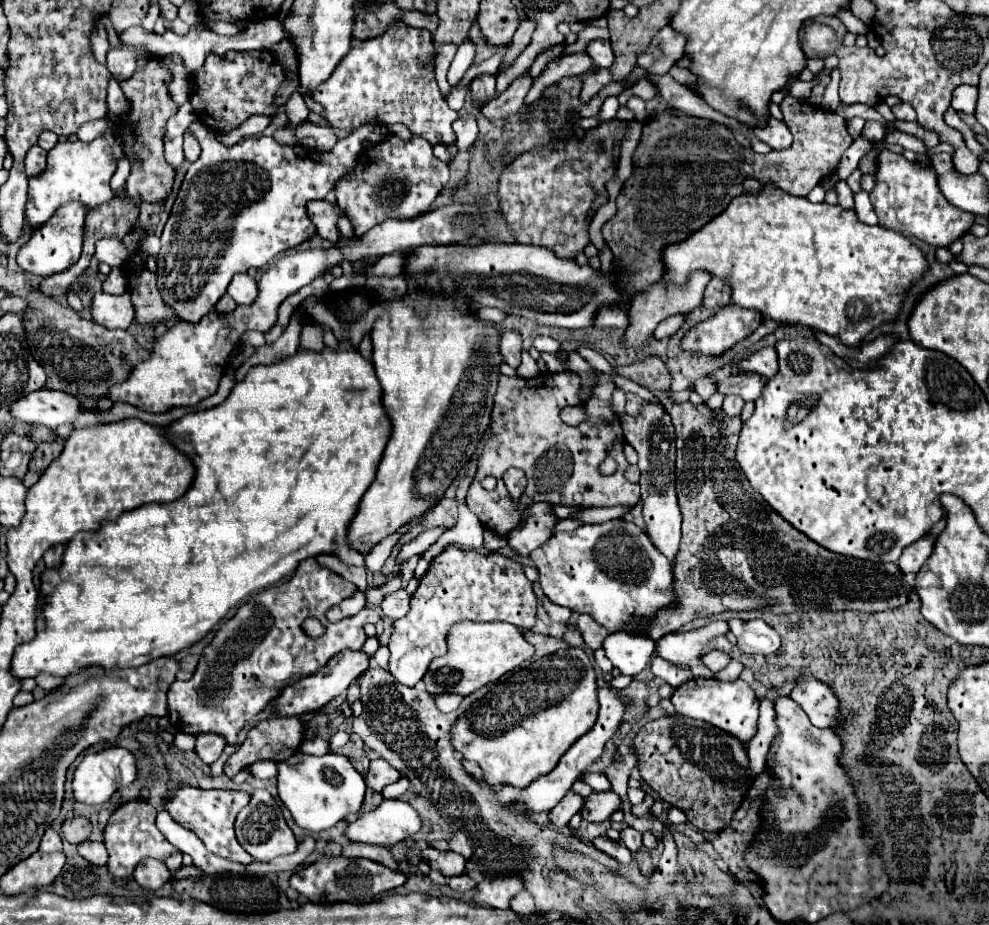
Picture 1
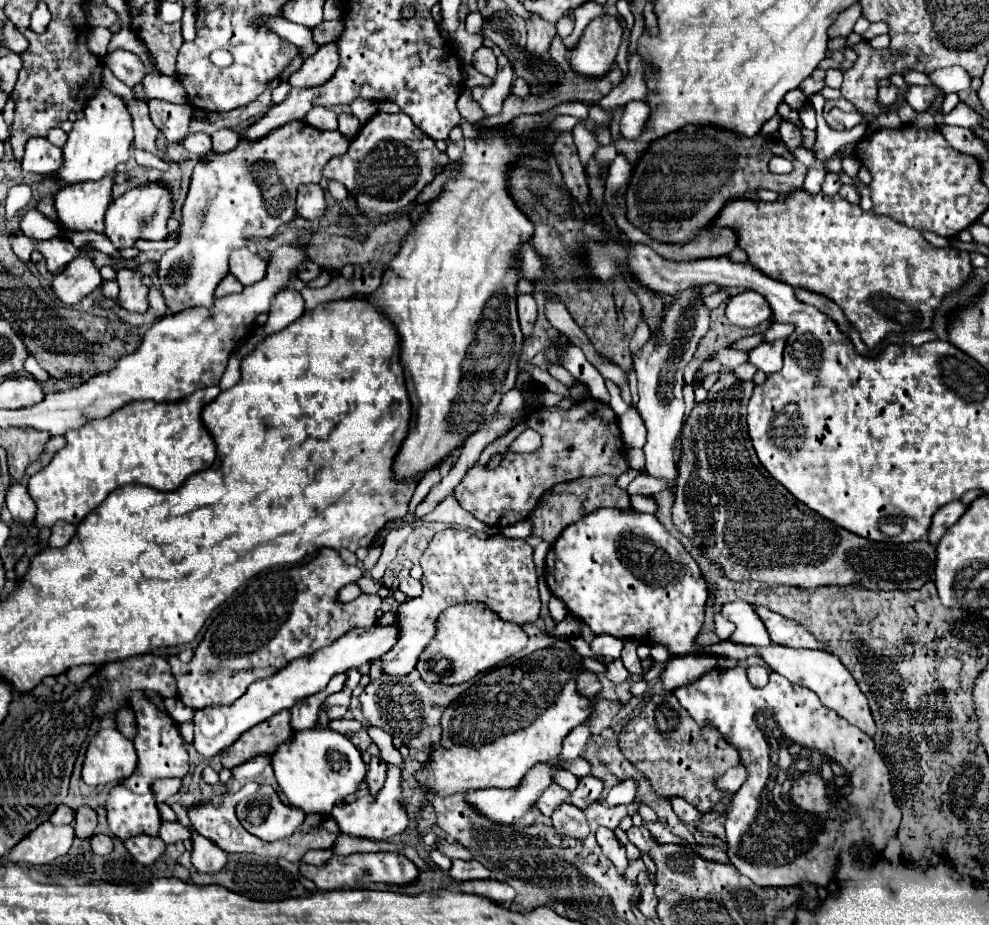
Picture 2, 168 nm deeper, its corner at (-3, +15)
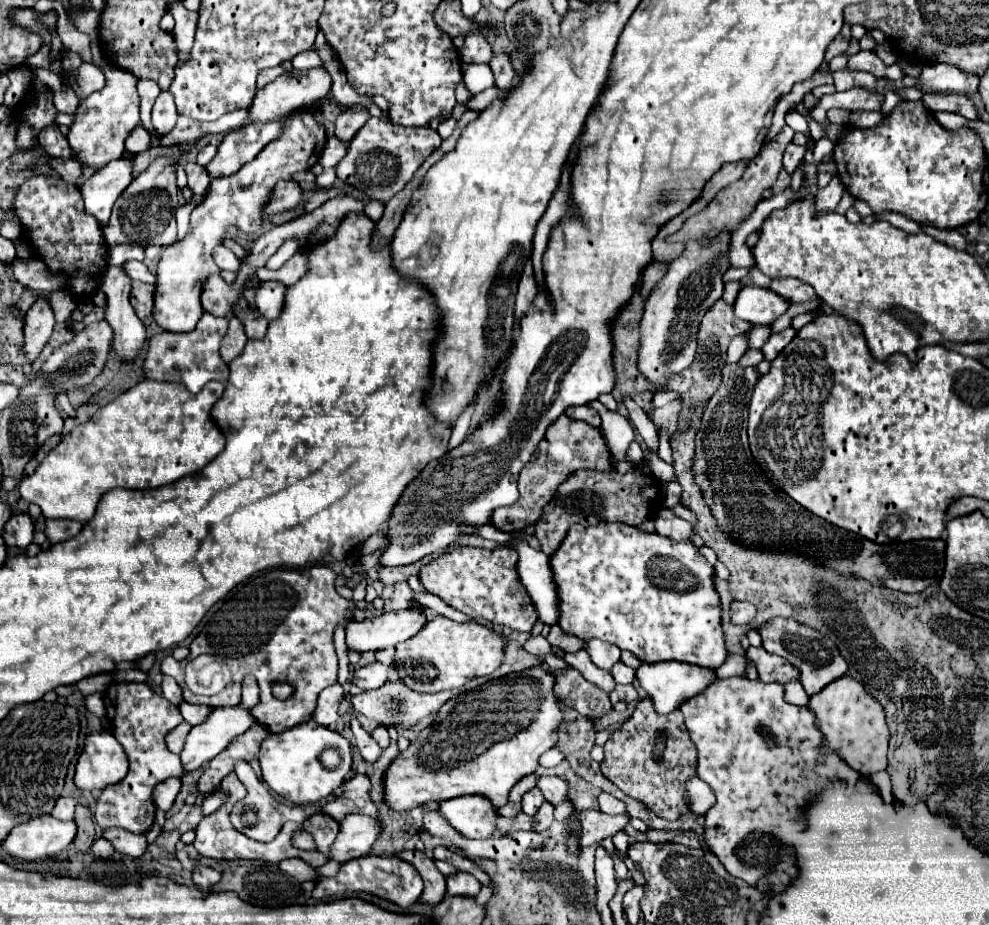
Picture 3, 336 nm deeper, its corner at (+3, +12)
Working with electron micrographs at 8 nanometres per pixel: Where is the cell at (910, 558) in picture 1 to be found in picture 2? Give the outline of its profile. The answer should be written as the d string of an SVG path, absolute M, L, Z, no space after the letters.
M954 500L946 506L942 506L936 514L934 514L934 520L932 520L932 526L930 526L930 532L928 532L928 538L932 544L936 544L944 534L946 530L966 512L966 504L960 502L960 500Z

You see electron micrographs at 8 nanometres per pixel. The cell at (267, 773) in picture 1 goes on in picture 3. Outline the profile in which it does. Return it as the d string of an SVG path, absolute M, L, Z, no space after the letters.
M216 789L214 793L210 793L206 799L204 799L204 803L202 803L202 807L204 807L204 815L210 815L210 813L214 813L224 801L228 801L228 795L224 793L224 791L220 791L220 789Z

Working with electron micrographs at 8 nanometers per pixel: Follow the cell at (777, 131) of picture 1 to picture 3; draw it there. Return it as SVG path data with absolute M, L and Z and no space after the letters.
M790 143L790 145L786 147L786 151L784 151L784 167L786 167L788 173L792 173L792 171L798 167L798 163L800 163L802 157L804 157L804 153L806 153L806 149L804 149L802 145Z

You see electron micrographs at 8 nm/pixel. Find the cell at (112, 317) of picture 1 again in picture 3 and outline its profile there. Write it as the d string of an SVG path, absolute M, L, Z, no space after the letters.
M132 281L130 303L140 319L146 319L152 315L152 307L154 307L152 295L154 295L154 285L146 285L142 281Z

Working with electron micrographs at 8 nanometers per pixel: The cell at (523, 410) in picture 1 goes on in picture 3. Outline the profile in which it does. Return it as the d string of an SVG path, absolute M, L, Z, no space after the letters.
M560 415L548 429L542 441L538 443L538 451L524 465L518 477L518 491L520 497L516 503L508 507L498 507L492 511L492 525L504 533L516 533L528 525L534 525L536 519L542 515L542 507L552 499L556 493L556 487L564 483L574 471L578 469L592 469L592 471L614 471L612 465L612 453L606 447L606 441L602 437L602 431L584 423L570 419L566 415Z

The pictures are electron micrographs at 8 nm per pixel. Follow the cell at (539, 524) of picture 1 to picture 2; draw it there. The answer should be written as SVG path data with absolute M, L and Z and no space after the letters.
M594 476L594 478L578 478L572 482L562 482L550 492L544 494L544 498L538 502L538 506L530 512L530 520L534 522L532 536L540 536L544 542L554 544L556 536L562 534L562 530L574 522L578 522L582 516L598 510L598 508L618 508L618 510L630 510L630 494L622 488L618 488L614 476Z

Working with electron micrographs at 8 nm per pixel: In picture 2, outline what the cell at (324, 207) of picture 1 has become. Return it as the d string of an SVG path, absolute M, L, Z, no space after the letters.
M302 184L302 188L298 188L296 204L298 204L298 216L306 220L316 220L326 210L324 190L318 184Z

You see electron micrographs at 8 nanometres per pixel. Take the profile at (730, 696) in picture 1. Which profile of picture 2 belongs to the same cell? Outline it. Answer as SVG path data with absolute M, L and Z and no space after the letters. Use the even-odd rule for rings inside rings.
M736 666L732 670L722 670L722 668L716 668L708 674L704 674L702 678L698 678L696 682L692 682L690 686L686 688L678 688L674 692L674 696L678 698L678 702L682 704L682 708L686 708L690 712L690 716L698 722L700 728L704 726L712 726L716 728L728 744L732 744L734 748L738 748L738 754L740 754L740 764L746 768L748 772L748 778L746 782L742 784L742 788L730 796L730 806L726 810L726 844L728 844L728 858L730 862L744 874L748 876L754 884L758 886L774 886L774 888L786 888L786 886L798 886L802 882L810 882L810 884L816 884L820 888L836 888L836 882L834 882L834 872L836 872L836 866L838 866L838 854L840 850L844 848L852 848L856 844L862 846L860 854L864 860L874 860L878 854L884 852L886 848L886 842L890 838L892 832L898 830L900 826L900 806L896 802L896 798L892 796L892 782L890 782L890 772L888 772L888 766L884 764L882 756L876 752L874 748L874 742L870 736L866 736L862 730L858 730L856 726L848 724L846 720L842 720L834 710L826 708L820 704L818 696L800 686L800 684L792 684L788 682L786 678L778 676L778 674L770 674L770 682L764 686L764 688L754 688L748 678L746 678L746 670L742 666ZM794 744L802 746L802 752L808 752L806 756L808 758L800 758L804 754L800 754L800 748L794 748Z

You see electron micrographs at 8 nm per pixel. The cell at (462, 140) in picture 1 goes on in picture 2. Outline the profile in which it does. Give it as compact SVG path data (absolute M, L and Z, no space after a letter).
M498 56L498 66L500 66L498 74L494 76L488 88L482 88L482 86L472 88L472 96L484 108L486 116L494 116L500 112L502 102L510 94L510 86L514 82L512 64L506 56Z

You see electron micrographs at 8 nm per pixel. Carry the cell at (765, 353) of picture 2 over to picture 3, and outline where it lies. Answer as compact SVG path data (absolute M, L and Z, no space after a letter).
M786 329L782 333L776 333L776 335L770 335L770 339L764 343L762 347L762 353L764 353L764 359L766 361L774 361L778 357L778 353L792 341L792 337L796 335L794 329Z

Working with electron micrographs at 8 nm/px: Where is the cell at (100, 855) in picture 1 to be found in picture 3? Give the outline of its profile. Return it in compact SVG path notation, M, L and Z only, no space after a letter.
M100 837L100 839L96 839L96 841L94 841L94 845L92 845L92 853L94 853L96 857L108 859L108 857L114 853L114 847L112 847L112 843L110 843L110 841L106 841L104 837Z

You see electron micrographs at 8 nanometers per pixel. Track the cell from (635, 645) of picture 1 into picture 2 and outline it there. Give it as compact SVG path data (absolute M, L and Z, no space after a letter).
M624 640L622 664L624 664L624 668L630 672L630 676L640 676L640 678L644 678L648 670L642 666L642 660L640 660L638 654L636 654L638 644L640 644L640 642L636 642L636 640Z

